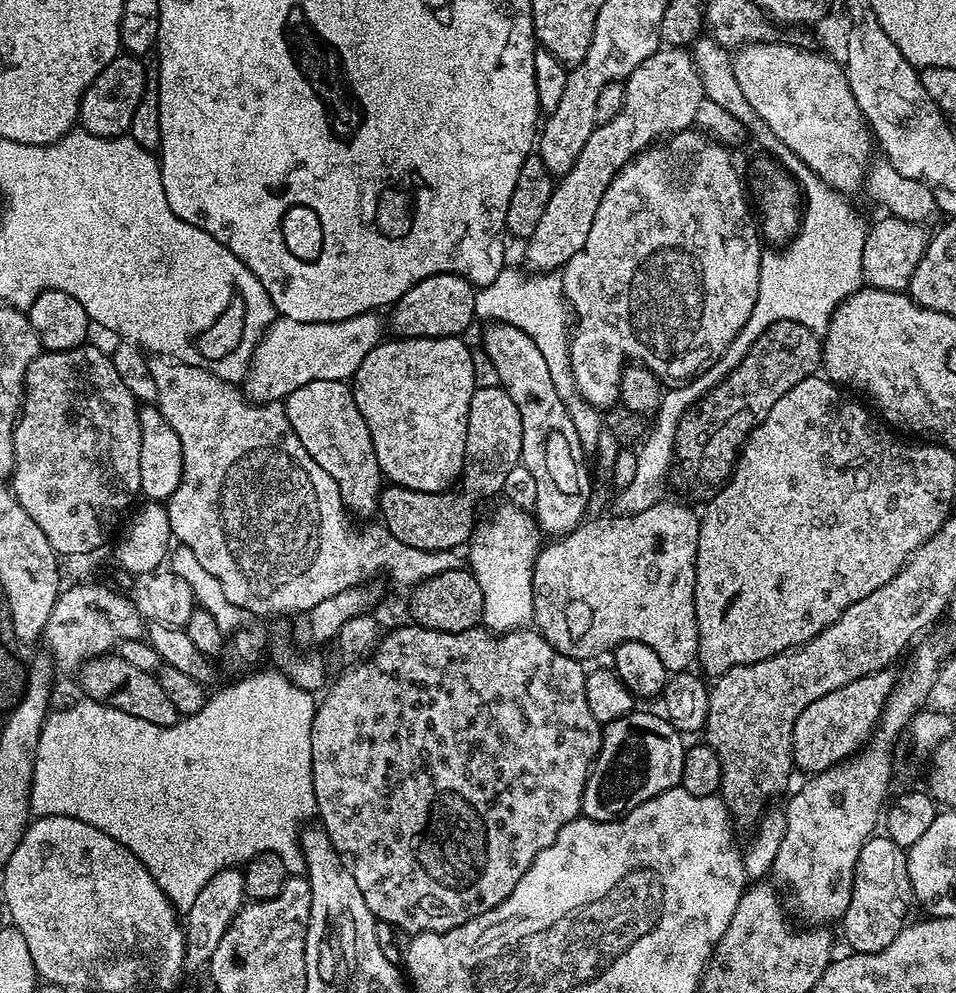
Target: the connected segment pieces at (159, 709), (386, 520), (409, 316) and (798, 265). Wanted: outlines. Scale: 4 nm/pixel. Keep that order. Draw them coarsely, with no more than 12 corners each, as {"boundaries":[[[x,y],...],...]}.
{"boundaries":[[[117,654],[87,660],[81,693],[154,726],[182,715],[158,676]],[[388,484],[378,514],[404,545],[453,551],[475,531],[479,501]],[[464,276],[422,278],[392,312],[401,337],[459,336],[477,319]],[[793,151],[774,160],[802,201],[761,253],[743,328],[821,333],[863,283],[867,229]]]}

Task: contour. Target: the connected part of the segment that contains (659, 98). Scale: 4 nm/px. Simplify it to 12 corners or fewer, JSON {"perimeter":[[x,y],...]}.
{"perimeter":[[684,48],[623,81],[555,181],[524,256],[560,270],[584,248],[616,173],[693,127],[702,91]]}

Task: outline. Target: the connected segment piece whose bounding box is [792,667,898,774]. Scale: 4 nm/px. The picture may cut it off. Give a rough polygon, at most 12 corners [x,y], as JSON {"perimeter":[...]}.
{"perimeter":[[886,667],[798,714],[792,763],[825,772],[868,743],[898,679]]}

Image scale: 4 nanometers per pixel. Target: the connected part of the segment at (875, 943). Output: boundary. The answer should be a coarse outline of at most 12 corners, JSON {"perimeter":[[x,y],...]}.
{"perimeter":[[905,849],[859,851],[840,921],[852,952],[878,953],[914,902]]}

